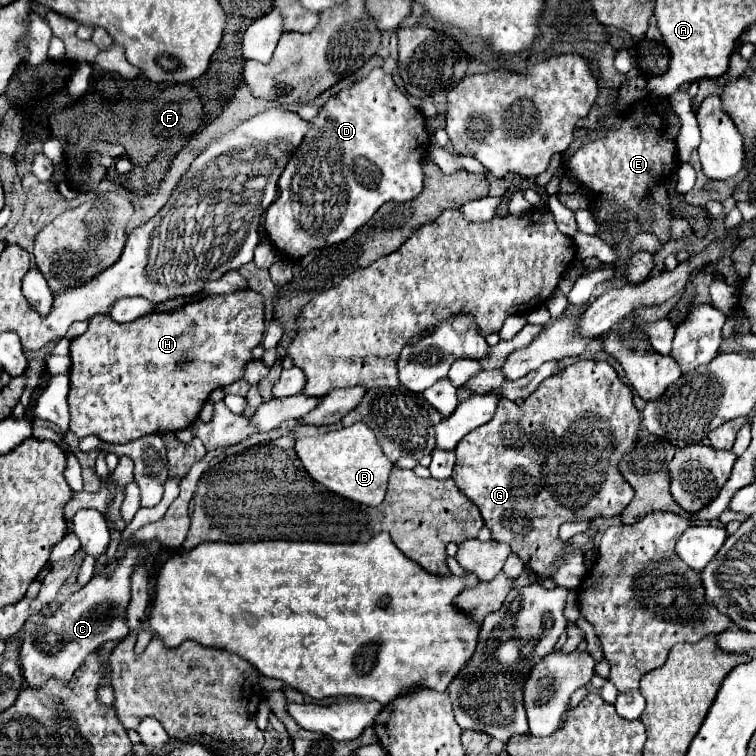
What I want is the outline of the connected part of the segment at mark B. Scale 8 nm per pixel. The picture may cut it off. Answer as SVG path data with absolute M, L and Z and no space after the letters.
M355 422L349 428L331 430L313 438L299 438L295 442L295 450L311 478L331 492L365 506L379 506L383 502L393 464L383 454L371 428L363 422Z

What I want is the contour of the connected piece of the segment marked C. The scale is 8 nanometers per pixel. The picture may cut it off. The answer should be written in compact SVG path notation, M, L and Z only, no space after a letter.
M129 546L125 558L107 566L103 576L93 576L81 590L73 592L51 616L33 612L23 626L23 640L19 662L23 668L23 678L29 686L43 686L49 676L69 680L73 672L85 662L87 654L99 648L107 640L121 640L129 634L123 616L131 600L129 576L139 562L145 562L145 546Z

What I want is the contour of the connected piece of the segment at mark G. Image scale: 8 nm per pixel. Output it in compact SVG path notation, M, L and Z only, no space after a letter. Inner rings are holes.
M577 360L567 366L565 372L543 380L537 392L521 406L501 398L495 416L487 424L469 432L457 444L453 480L457 488L479 508L485 526L491 530L491 538L509 544L531 572L543 574L565 550L565 544L559 540L561 524L613 518L631 502L633 488L623 480L617 464L633 448L639 424L641 414L633 404L633 392L619 380L613 366L605 360ZM555 448L565 448L563 466L555 466L557 470L563 468L563 472L553 472L549 466Z

